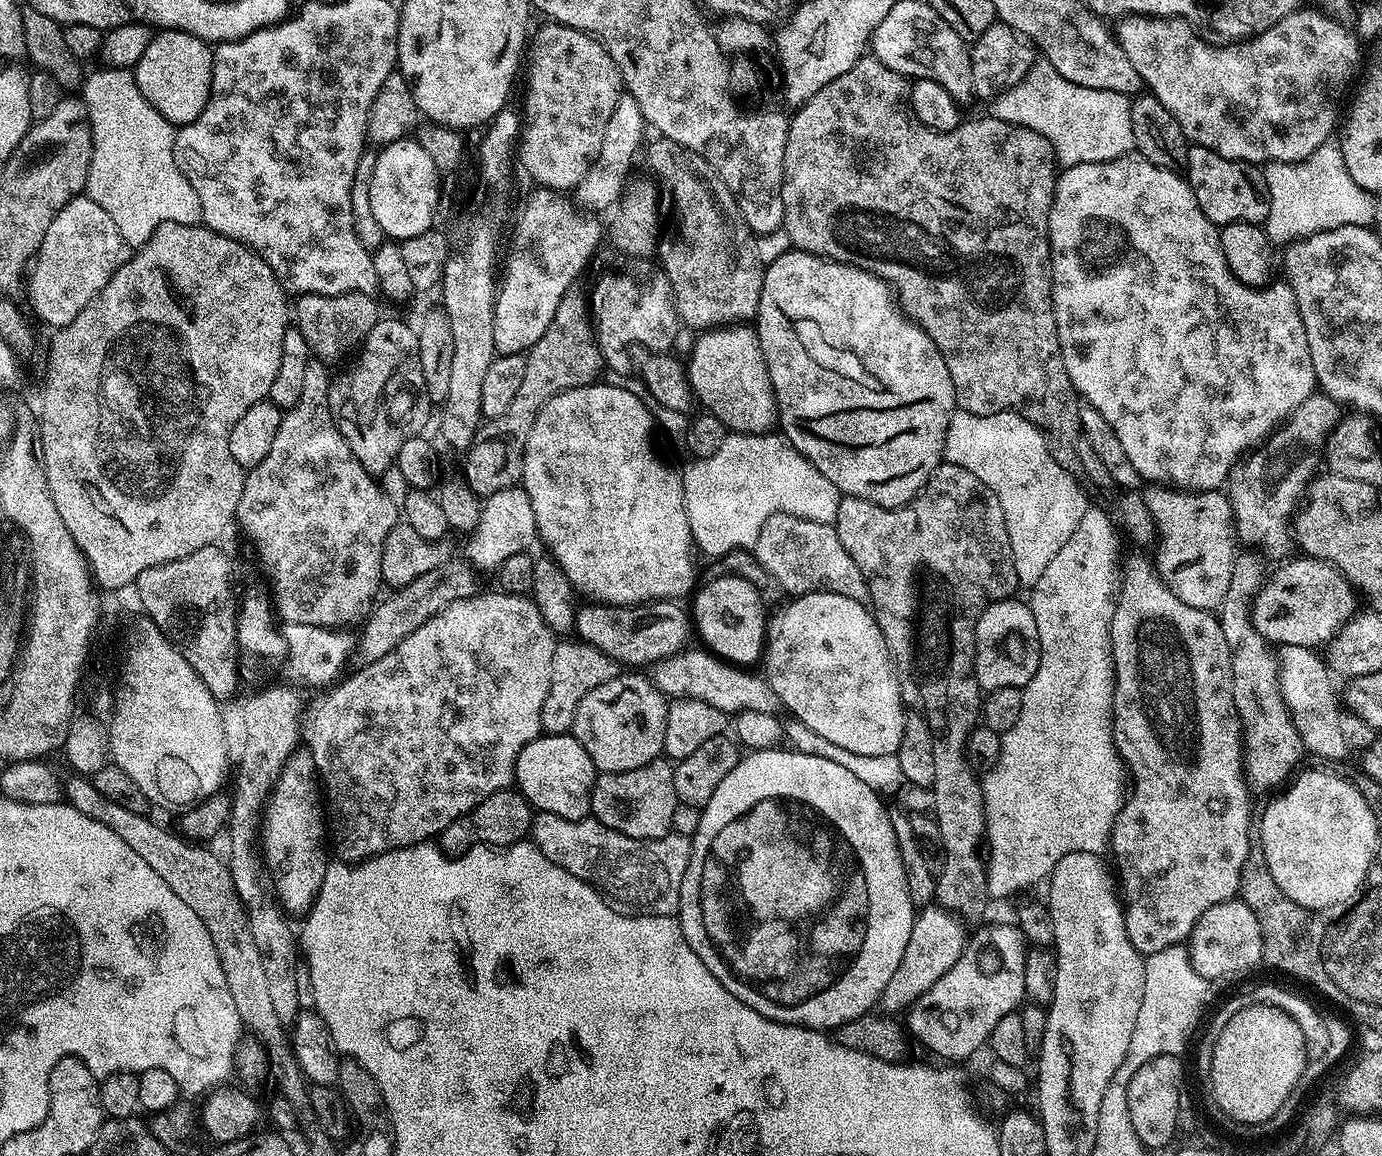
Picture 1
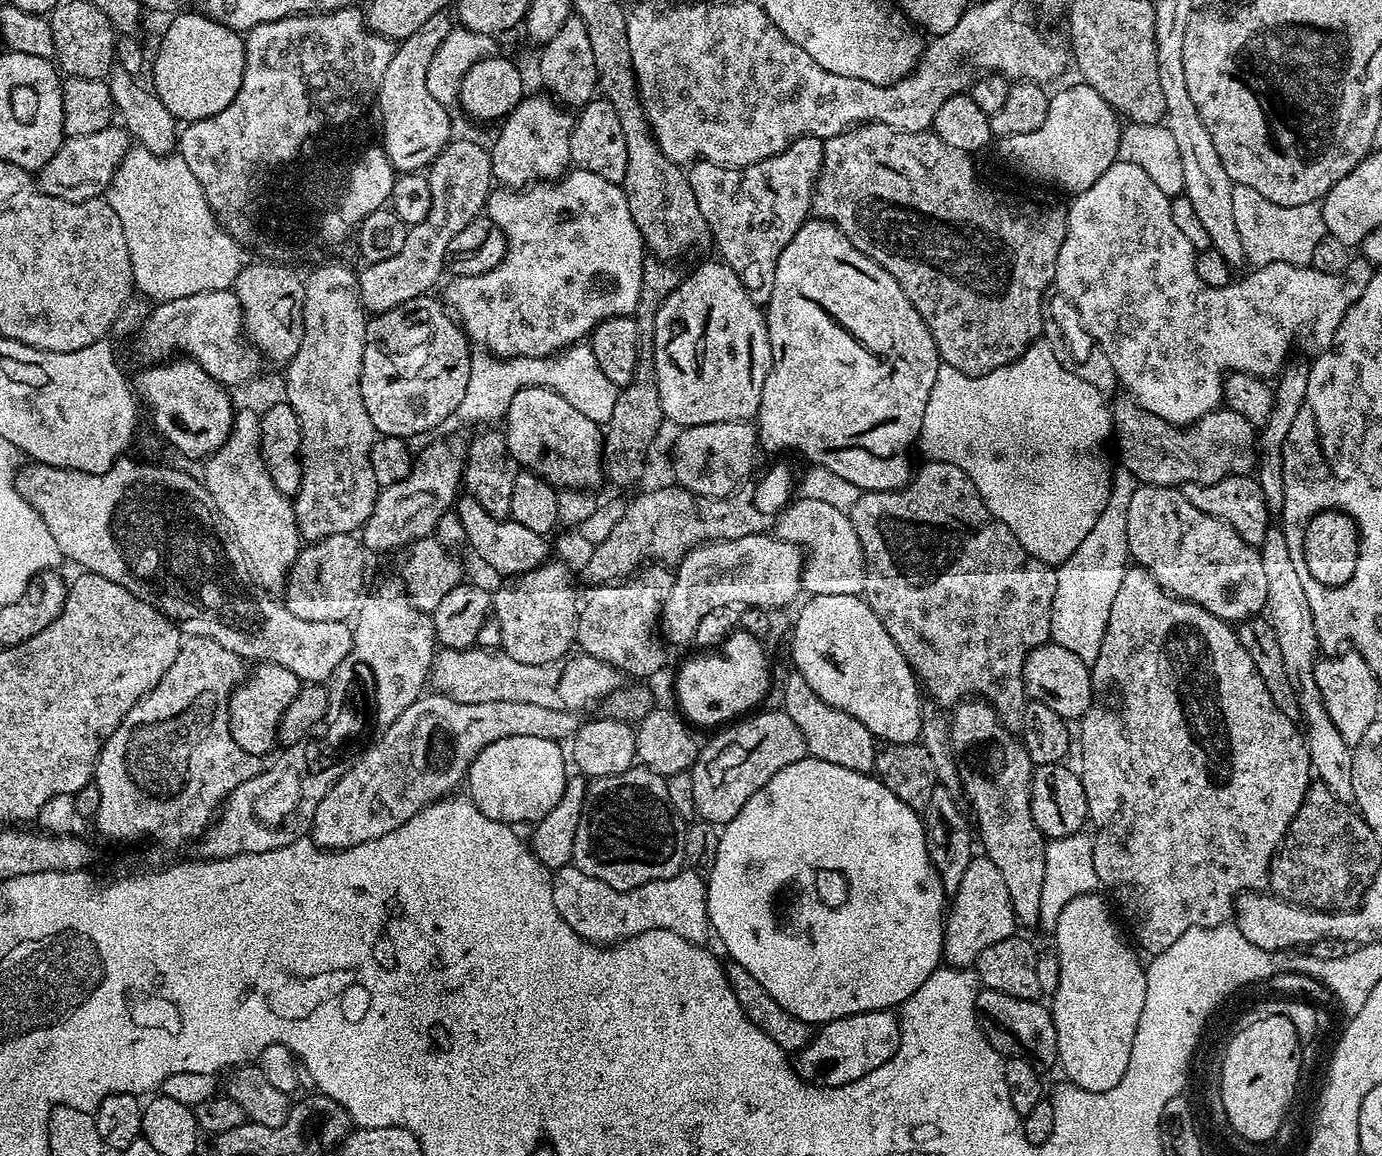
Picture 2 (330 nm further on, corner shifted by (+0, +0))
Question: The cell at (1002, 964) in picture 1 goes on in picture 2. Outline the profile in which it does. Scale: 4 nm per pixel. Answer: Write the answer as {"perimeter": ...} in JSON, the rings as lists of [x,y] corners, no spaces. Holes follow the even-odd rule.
{"perimeter":[[[892,1010],[882,1012],[863,1012],[846,1018],[831,1020],[813,1035],[812,1043],[798,1053],[802,1079],[826,1088],[837,1088],[854,1082],[870,1070],[878,1070],[898,1050],[900,1041],[900,1021]]]}

